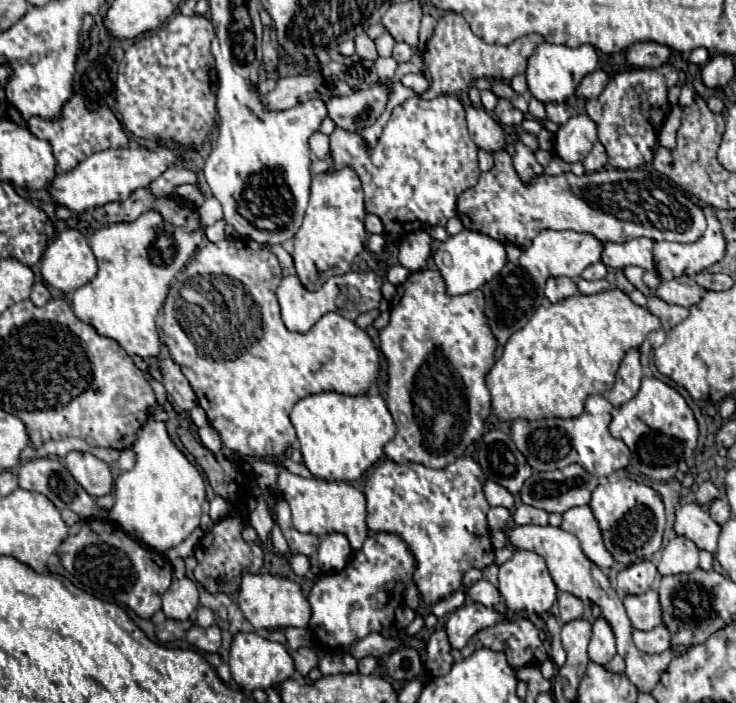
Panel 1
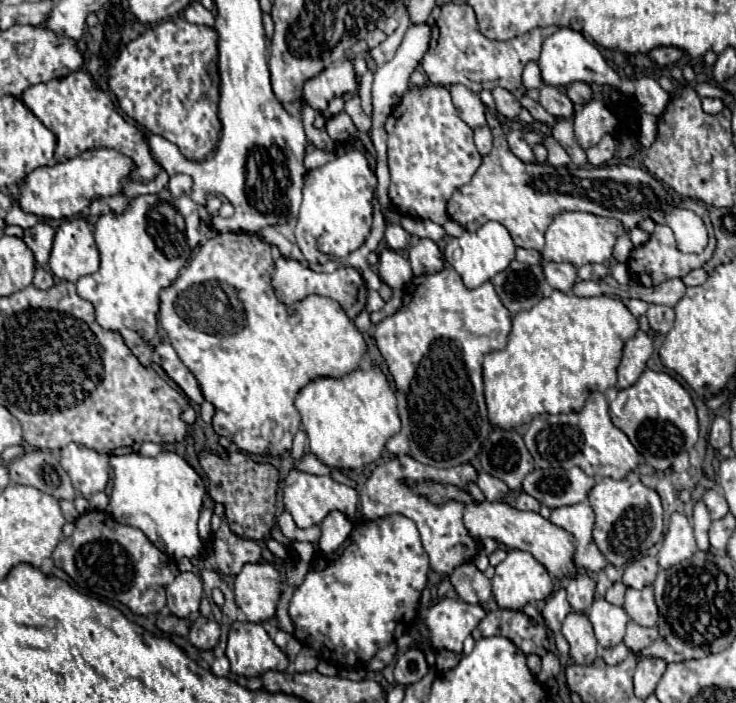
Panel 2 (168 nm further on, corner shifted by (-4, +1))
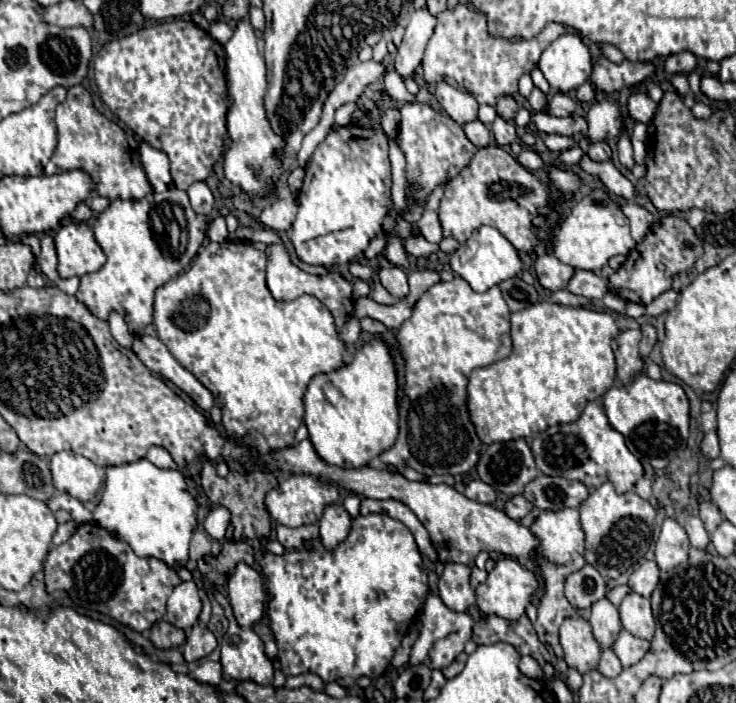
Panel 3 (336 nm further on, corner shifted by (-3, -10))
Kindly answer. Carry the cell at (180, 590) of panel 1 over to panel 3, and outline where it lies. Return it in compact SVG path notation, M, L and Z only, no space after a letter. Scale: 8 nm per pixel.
M182 582L174 588L174 592L168 598L168 614L166 620L184 632L190 632L190 628L198 622L198 614L202 610L202 602L198 596L198 586L190 582Z

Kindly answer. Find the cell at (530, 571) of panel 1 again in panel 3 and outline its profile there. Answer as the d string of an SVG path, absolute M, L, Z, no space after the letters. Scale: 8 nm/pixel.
M500 558L496 562L496 568L488 574L488 580L476 588L478 608L484 614L496 614L506 620L518 620L520 616L524 616L526 606L532 602L532 596L536 594L536 590L538 590L538 580L532 570L518 564L518 560Z

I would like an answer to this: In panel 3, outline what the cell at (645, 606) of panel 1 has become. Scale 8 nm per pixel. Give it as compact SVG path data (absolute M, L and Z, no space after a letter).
M630 592L622 600L618 610L620 610L620 620L622 620L624 630L628 630L630 634L634 634L638 638L652 640L656 622L654 622L648 598L642 598L642 596L636 596L634 592Z

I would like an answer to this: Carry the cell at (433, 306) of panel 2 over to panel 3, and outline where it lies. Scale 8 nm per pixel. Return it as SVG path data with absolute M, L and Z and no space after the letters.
M454 276L454 280L450 282L438 282L420 296L412 316L400 326L396 340L398 350L404 358L404 398L400 400L400 436L390 450L380 454L380 460L394 470L402 470L404 466L408 466L424 476L456 476L470 472L480 458L482 440L478 438L476 426L470 420L468 412L468 376L472 370L488 366L512 354L510 310L502 298L500 288L494 286L488 292L478 294L460 276Z

